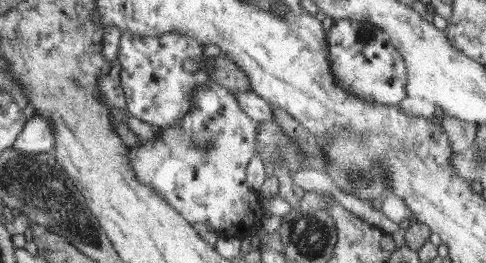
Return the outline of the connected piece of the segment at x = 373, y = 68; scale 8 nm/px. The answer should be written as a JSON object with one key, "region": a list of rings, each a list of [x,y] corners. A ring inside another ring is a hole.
{"region":[[[326,17],[322,21],[322,28],[331,50],[331,72],[339,78],[340,88],[347,94],[360,100],[379,105],[399,106],[407,97],[407,78],[405,78],[405,60],[390,43],[388,36],[379,28],[364,21],[334,20]]]}

